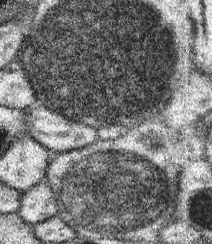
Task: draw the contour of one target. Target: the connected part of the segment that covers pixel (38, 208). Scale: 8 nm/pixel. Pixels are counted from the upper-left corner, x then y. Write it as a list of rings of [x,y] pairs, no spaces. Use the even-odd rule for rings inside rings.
[[[47,178],[39,181],[22,194],[20,217],[29,224],[36,225],[60,214],[59,200],[52,191]]]

